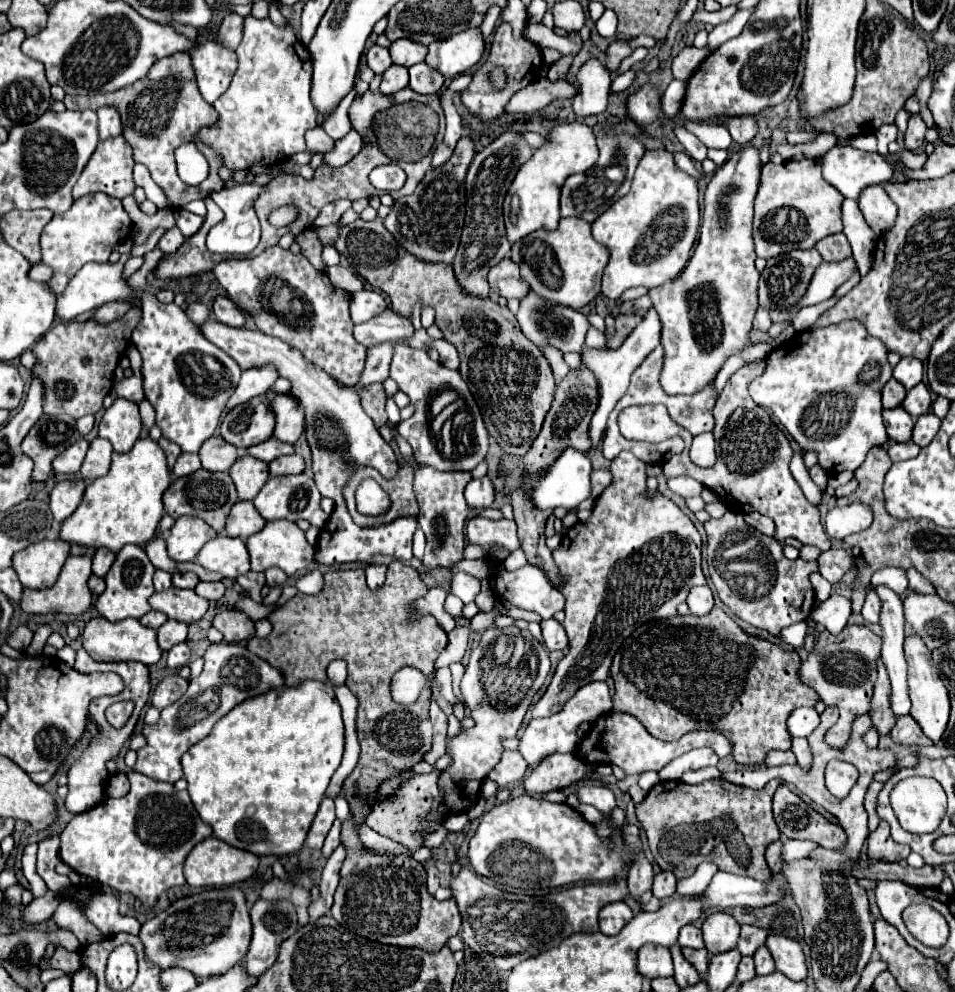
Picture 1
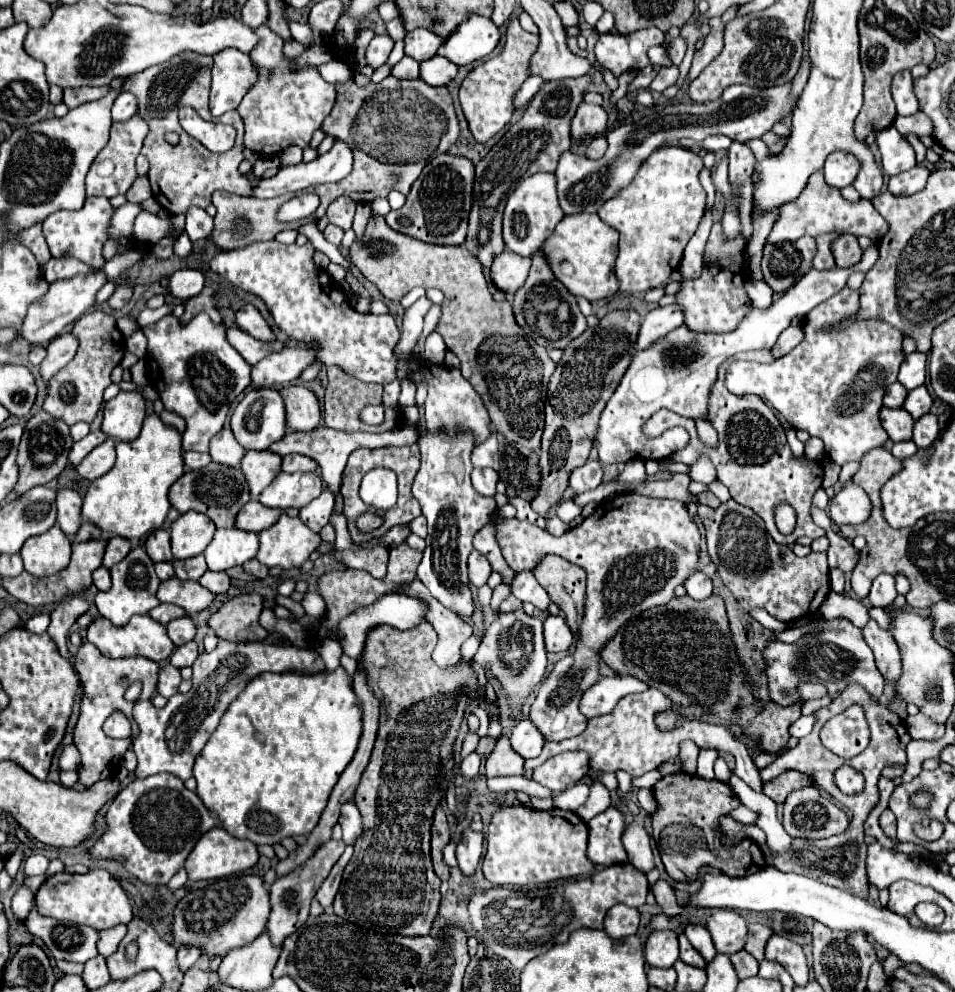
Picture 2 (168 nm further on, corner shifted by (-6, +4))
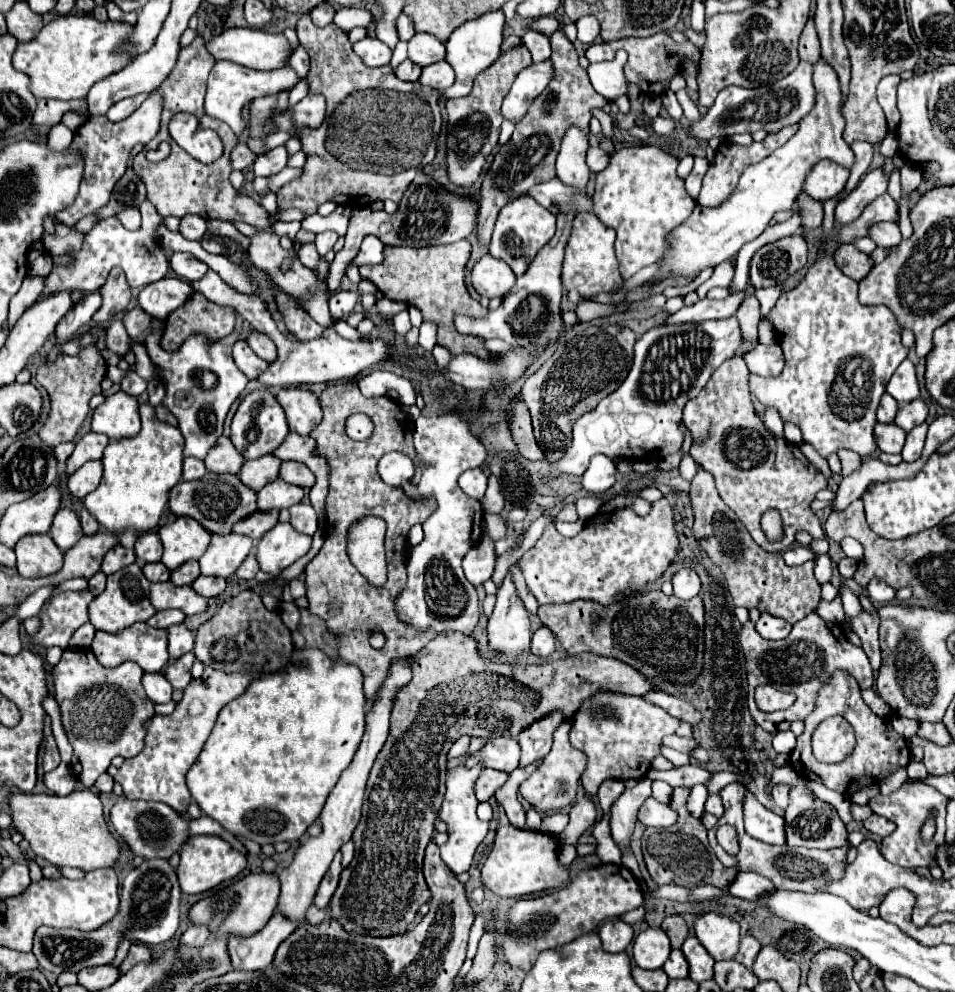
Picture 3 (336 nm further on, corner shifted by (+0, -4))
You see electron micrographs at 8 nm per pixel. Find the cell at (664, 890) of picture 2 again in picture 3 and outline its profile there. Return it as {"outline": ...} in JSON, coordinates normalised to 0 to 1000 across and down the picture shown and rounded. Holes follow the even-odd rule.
{"outline":[[[709,921],[698,923],[698,925],[694,927],[692,935],[694,935],[696,942],[701,944],[705,956],[713,956],[713,952],[717,950],[717,946],[719,946],[719,942],[721,942],[721,935],[719,935],[717,927],[715,927],[713,923],[709,923]]]}

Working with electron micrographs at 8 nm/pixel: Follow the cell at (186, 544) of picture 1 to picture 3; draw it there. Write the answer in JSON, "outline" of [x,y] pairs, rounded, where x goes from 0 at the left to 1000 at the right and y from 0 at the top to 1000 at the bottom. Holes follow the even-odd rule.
{"outline":[[[185,522],[181,528],[166,532],[171,546],[171,569],[177,575],[187,573],[196,565],[208,565],[219,550],[221,538],[202,522]]]}

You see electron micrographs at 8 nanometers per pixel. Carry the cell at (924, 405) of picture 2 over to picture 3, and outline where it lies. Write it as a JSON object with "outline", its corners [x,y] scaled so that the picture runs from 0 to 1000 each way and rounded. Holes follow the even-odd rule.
{"outline":[[[960,401],[960,403],[941,411],[941,415],[937,419],[937,427],[943,429],[948,435],[952,435],[954,431],[966,427],[969,421],[971,421],[971,409],[964,401]]]}

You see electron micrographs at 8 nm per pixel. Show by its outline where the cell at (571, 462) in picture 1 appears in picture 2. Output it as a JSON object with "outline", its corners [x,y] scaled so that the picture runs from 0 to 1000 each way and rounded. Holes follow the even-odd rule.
{"outline":[[[613,466],[604,474],[600,474],[596,482],[596,490],[608,498],[615,494],[623,494],[629,488],[629,482],[631,482],[629,466]]]}

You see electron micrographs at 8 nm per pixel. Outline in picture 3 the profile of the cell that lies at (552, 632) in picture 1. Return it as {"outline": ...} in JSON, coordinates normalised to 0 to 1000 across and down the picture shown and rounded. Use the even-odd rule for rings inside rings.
{"outline":[[[566,631],[562,637],[558,637],[556,657],[560,661],[566,661],[566,663],[577,661],[581,657],[581,641],[579,641],[579,637],[575,637],[571,631]]]}

